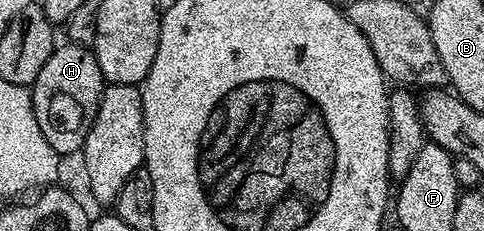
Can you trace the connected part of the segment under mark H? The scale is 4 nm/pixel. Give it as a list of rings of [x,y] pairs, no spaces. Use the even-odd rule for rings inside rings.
[[[69,41],[63,44],[63,47],[62,44],[55,46],[48,61],[44,61],[44,69],[40,69],[40,77],[36,77],[32,84],[34,112],[40,133],[44,133],[44,141],[52,145],[59,157],[66,157],[73,151],[74,154],[81,152],[88,131],[92,129],[92,121],[98,116],[104,90],[100,65],[93,50]]]

